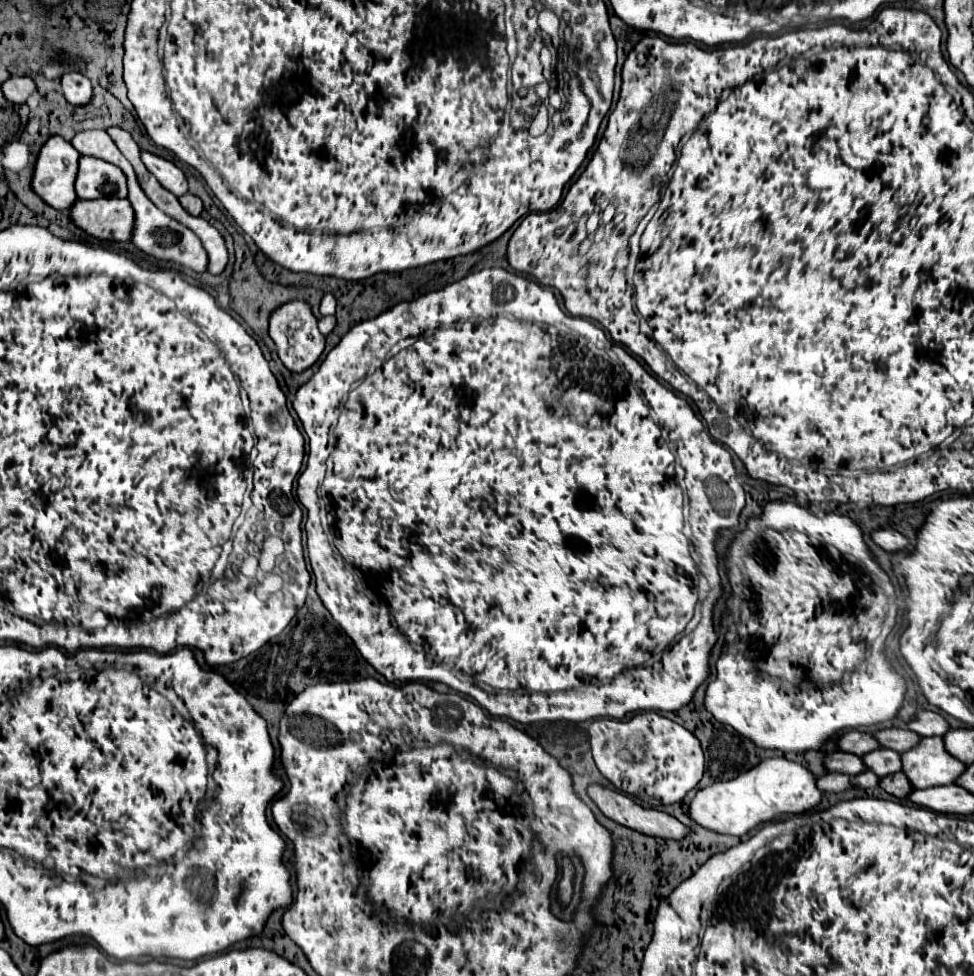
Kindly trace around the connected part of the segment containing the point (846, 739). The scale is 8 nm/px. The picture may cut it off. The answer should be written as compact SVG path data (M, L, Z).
M858 730L846 732L846 734L840 738L838 746L840 746L840 750L852 752L852 754L856 754L856 756L864 756L864 754L868 754L868 752L880 748L878 740L876 740L872 734L868 734L868 732L858 732Z

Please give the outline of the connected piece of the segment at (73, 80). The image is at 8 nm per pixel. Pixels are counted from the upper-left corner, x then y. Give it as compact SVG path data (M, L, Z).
M68 72L62 76L62 92L72 106L86 106L92 100L92 84L79 72Z

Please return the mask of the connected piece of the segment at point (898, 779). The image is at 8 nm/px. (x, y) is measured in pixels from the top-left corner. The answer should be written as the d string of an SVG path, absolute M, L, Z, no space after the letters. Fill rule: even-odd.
M898 772L898 774L892 774L892 776L882 778L880 786L882 786L888 794L892 794L892 796L896 796L896 798L900 798L900 800L904 800L904 798L914 790L914 786L910 784L910 780L906 778L904 772Z

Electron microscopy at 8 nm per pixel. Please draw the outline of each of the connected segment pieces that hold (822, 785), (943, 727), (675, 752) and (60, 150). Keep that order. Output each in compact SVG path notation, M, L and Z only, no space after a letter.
M830 772L822 778L818 778L818 788L824 792L844 792L852 786L852 776L840 774L840 772Z
M920 710L910 722L908 728L918 732L920 736L942 736L950 730L950 724L944 716L930 712L930 710Z
M638 712L626 720L602 718L588 728L592 756L612 786L648 806L680 802L704 774L704 752L698 738L658 712Z
M52 136L40 150L36 160L36 170L32 178L34 192L58 210L70 210L76 196L76 176L78 176L78 150L64 138Z

